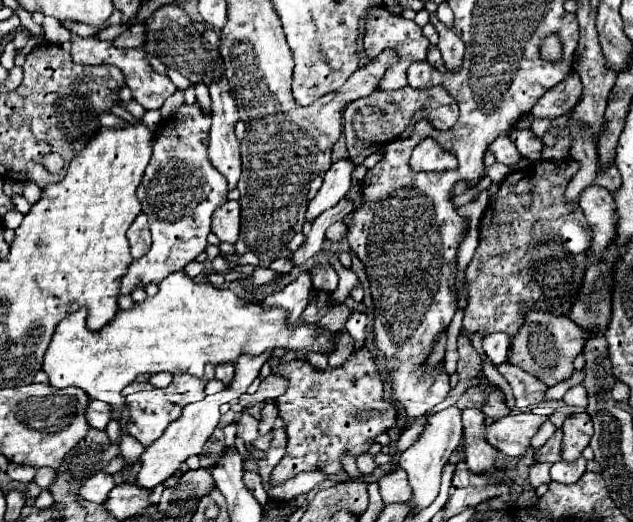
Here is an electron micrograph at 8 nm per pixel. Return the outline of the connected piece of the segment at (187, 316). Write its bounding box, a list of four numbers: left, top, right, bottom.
[42,269,338,443]

